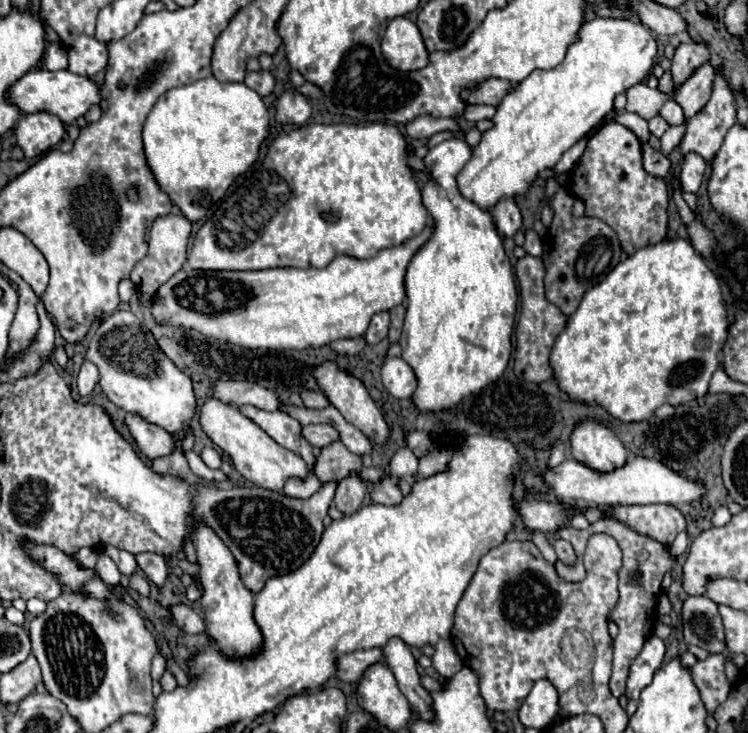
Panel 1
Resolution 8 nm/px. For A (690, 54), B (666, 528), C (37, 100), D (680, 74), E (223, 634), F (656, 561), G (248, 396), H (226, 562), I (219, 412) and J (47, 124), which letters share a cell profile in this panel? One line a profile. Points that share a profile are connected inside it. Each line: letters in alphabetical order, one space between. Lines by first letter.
A D
B
C
E H
F
G
I
J

